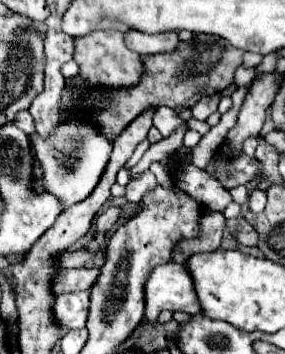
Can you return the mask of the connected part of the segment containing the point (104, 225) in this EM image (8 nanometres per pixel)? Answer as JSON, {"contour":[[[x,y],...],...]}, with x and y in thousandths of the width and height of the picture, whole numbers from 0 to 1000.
{"contour":[[[386,585],[379,596],[365,596],[344,619],[337,619],[337,653],[330,653],[330,675],[337,675],[337,664],[351,664],[351,658],[372,658],[379,647],[393,647],[393,636],[407,630],[407,619],[421,613],[421,590],[407,590],[407,585]]]}

